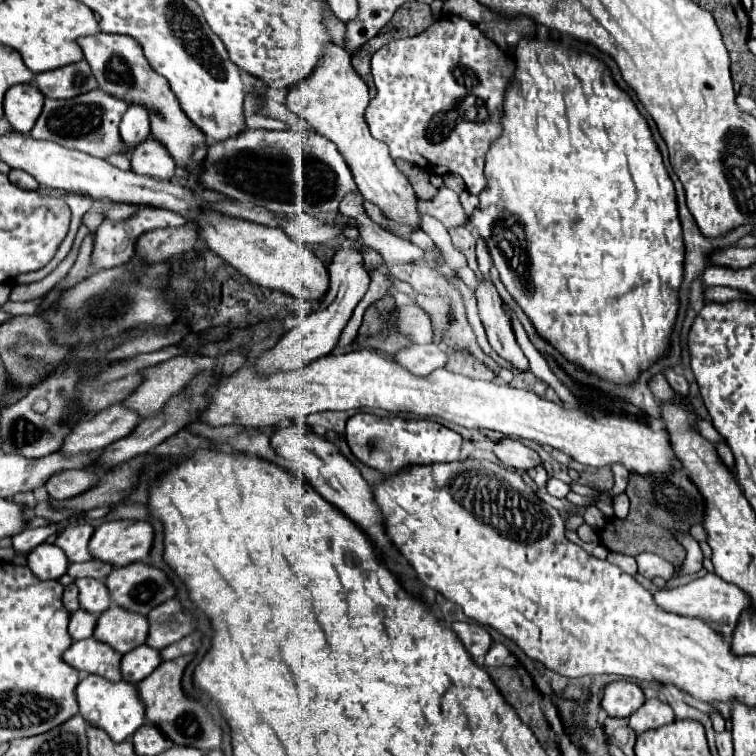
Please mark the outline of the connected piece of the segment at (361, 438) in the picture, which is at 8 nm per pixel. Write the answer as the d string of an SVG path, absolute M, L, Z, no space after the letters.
M355 413L347 421L345 433L351 453L367 467L377 469L383 475L401 473L411 465L453 463L459 461L461 435L443 427L437 421L427 419L403 419L403 417L377 417L371 413Z

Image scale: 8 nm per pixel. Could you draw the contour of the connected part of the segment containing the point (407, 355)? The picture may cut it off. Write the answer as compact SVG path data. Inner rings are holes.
M437 343L411 345L403 351L399 351L395 355L395 361L415 375L429 375L431 371L447 365L447 353Z

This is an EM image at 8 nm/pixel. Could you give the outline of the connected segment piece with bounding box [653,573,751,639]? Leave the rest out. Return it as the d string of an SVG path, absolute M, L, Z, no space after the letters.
M707 573L705 577L695 579L687 585L683 585L683 587L677 587L677 589L659 589L653 597L655 597L655 603L665 611L705 619L721 635L725 635L725 639L733 637L733 631L735 631L743 611L751 609L751 599L745 591L741 591L737 585L731 585L731 583L723 581L721 577L717 577L713 573Z

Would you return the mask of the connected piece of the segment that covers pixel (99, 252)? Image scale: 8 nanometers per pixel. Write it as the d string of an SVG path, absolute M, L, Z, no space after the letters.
M145 209L139 211L137 215L131 215L129 219L123 219L121 223L109 223L109 219L105 219L99 229L95 231L95 245L93 245L93 269L111 269L117 265L125 265L127 261L133 259L135 255L135 247L137 247L137 239L153 229L165 229L165 227L181 227L187 221L181 215L175 215L173 211L159 211L159 209Z

